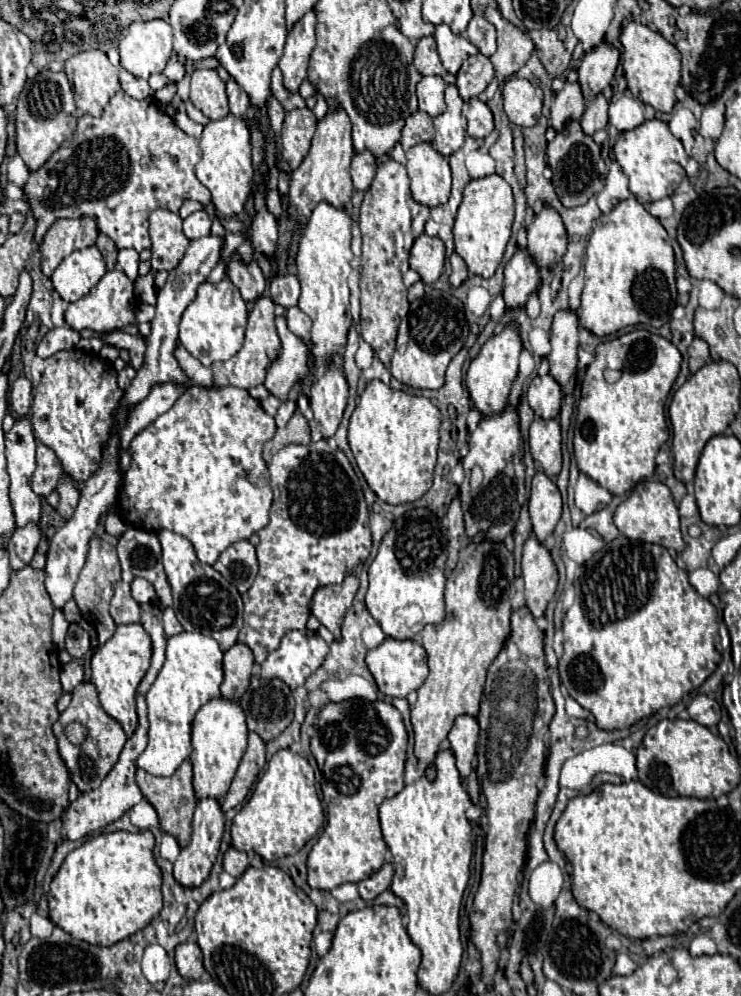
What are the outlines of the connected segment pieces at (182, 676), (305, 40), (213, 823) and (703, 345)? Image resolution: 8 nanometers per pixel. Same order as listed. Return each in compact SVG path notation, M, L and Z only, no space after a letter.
M188 631L168 637L164 667L160 669L156 681L146 693L148 719L150 719L148 745L144 753L138 755L136 765L140 765L144 771L158 777L172 775L180 767L180 763L188 759L192 751L190 729L192 729L192 719L196 711L206 701L220 695L222 679L224 679L222 651L216 639L210 639L202 633L188 633Z
M308 11L288 33L284 55L280 59L280 71L284 77L284 85L290 91L298 91L302 79L306 79L306 69L310 61L310 53L314 49L314 27L316 27L316 11Z
M200 799L194 811L194 831L192 831L192 841L180 851L178 859L174 861L174 877L178 879L178 883L182 883L184 887L198 887L202 885L202 881L210 875L210 869L218 857L218 849L220 849L220 841L222 841L222 833L224 833L224 825L226 825L226 817L220 809L218 799Z
M694 337L692 345L688 347L688 353L690 353L690 373L698 371L704 363L708 363L710 359L710 351L708 351L708 343L700 337Z

